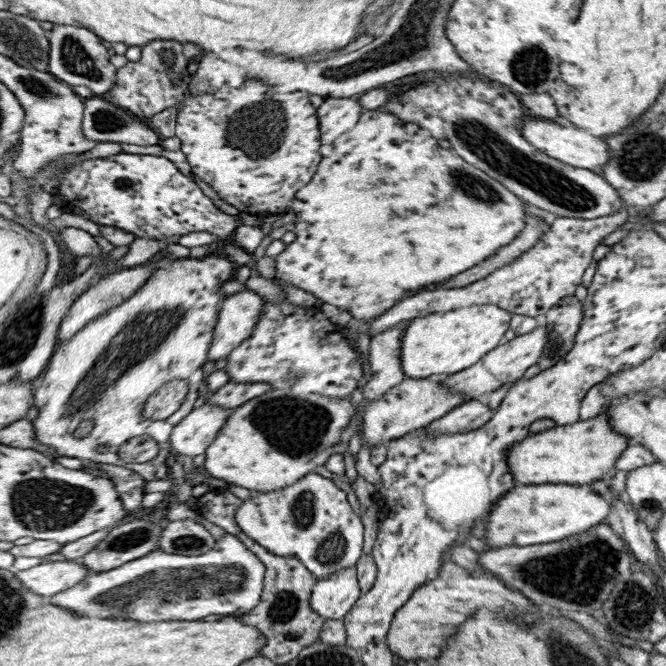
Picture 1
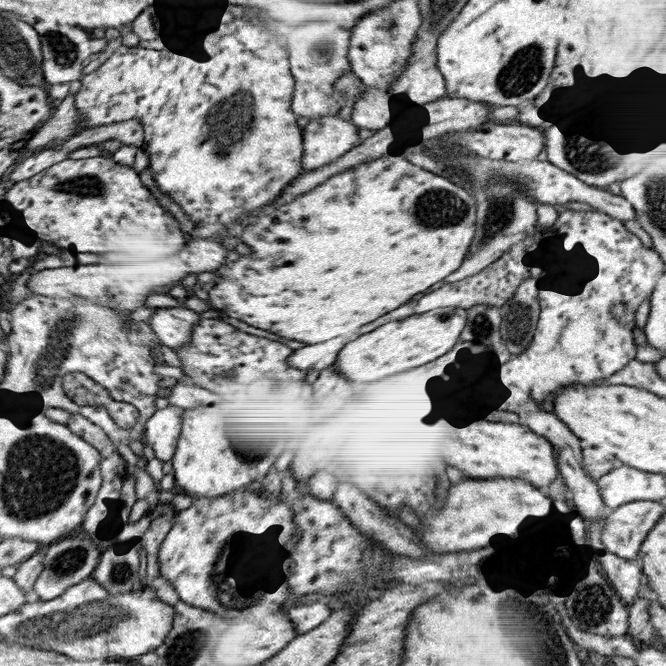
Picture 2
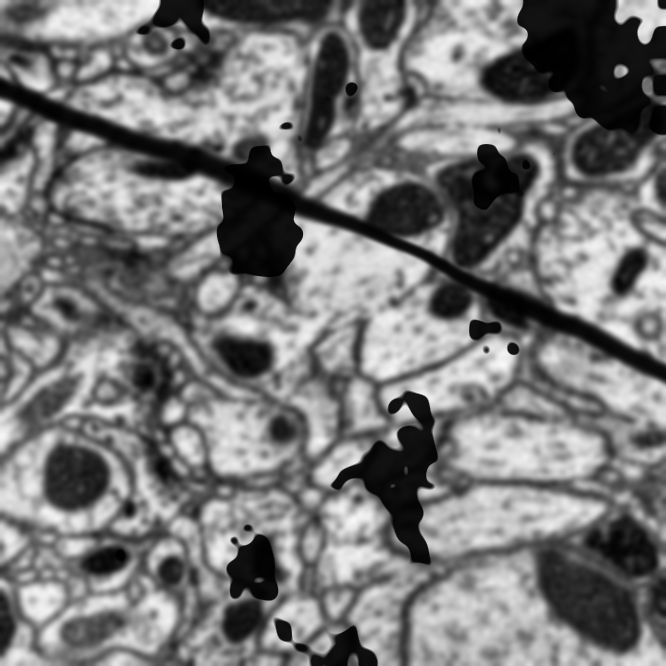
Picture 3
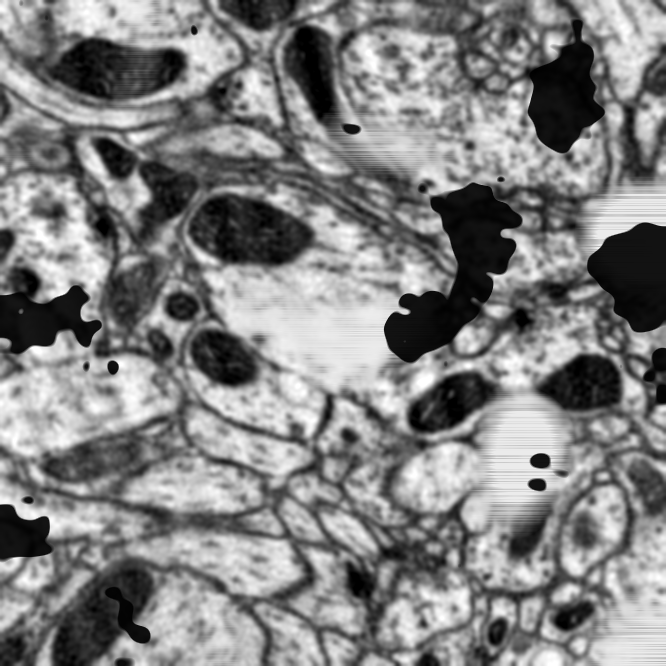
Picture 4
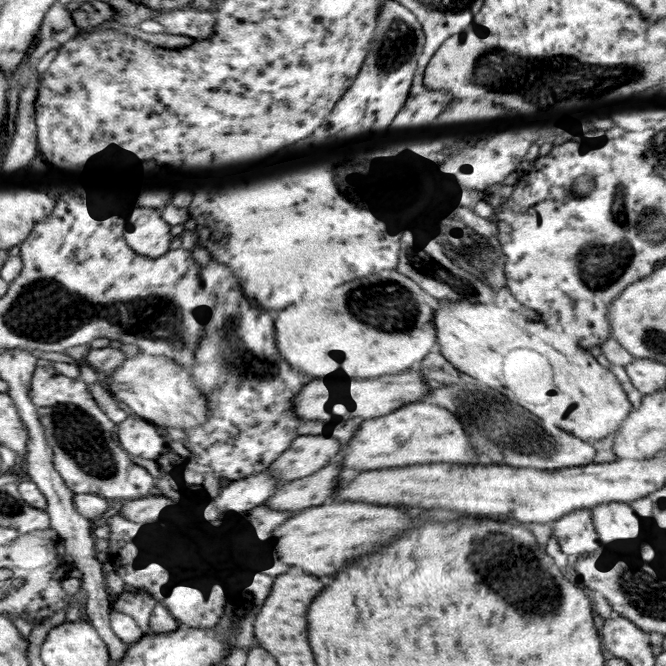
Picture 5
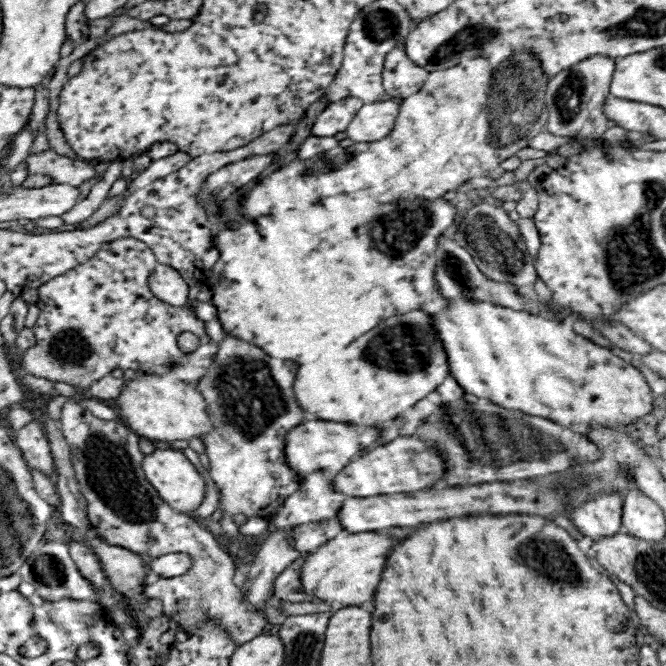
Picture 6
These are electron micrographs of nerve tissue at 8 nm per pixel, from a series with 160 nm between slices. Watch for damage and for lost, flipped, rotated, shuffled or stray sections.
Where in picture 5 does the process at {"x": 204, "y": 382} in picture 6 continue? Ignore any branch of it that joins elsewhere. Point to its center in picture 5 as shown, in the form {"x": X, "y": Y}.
{"x": 248, "y": 430}

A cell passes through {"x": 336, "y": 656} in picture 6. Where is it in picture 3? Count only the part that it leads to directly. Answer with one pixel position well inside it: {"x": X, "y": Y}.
{"x": 378, "y": 616}

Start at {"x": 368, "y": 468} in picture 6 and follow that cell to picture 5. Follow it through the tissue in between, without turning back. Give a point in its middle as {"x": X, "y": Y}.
{"x": 427, "y": 432}

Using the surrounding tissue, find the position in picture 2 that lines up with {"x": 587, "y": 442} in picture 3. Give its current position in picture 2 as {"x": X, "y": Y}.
{"x": 517, "y": 446}

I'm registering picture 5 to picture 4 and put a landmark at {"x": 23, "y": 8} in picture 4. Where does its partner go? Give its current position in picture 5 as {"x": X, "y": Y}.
{"x": 635, "y": 22}

